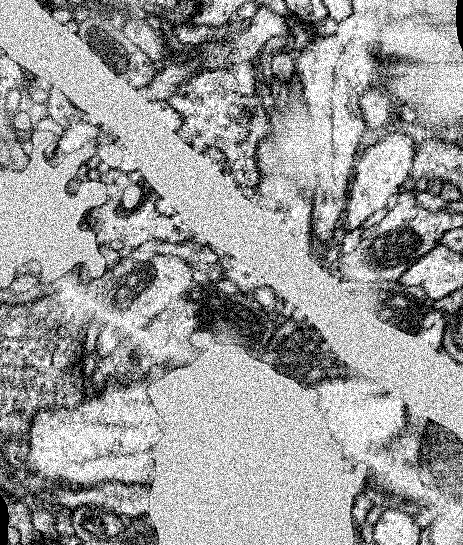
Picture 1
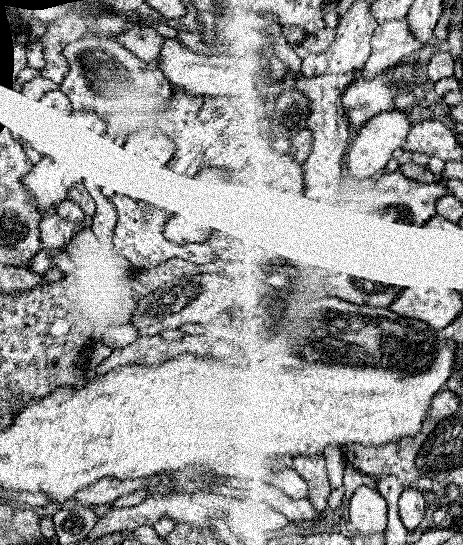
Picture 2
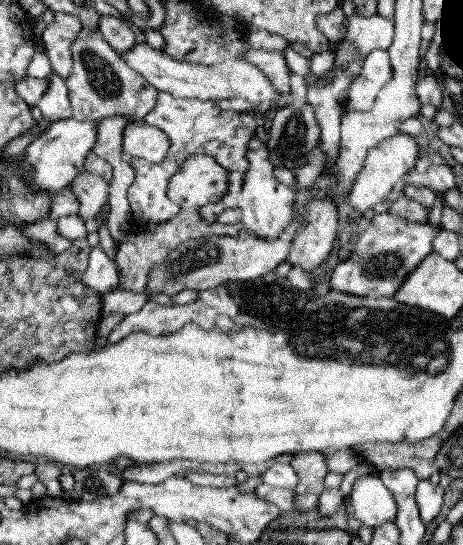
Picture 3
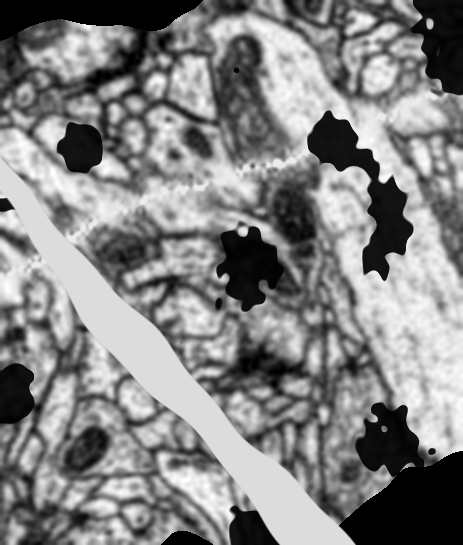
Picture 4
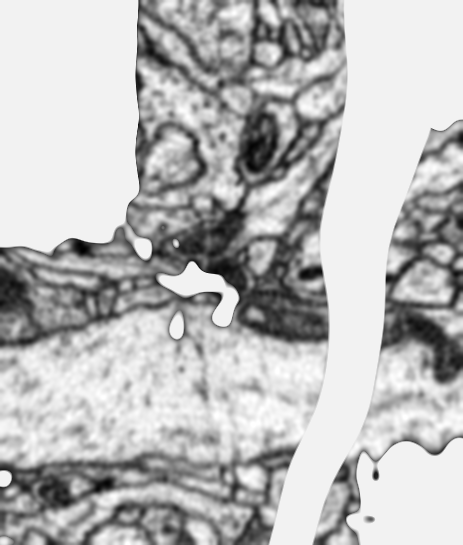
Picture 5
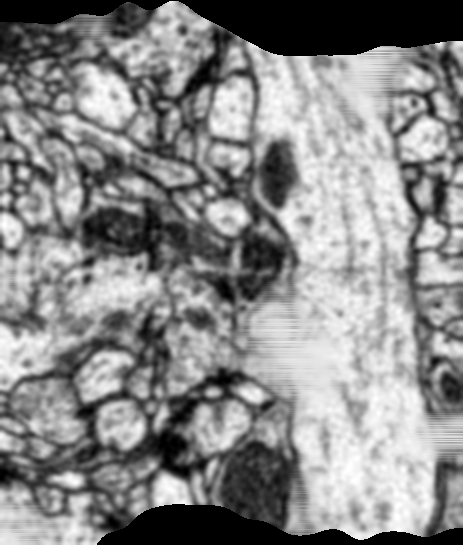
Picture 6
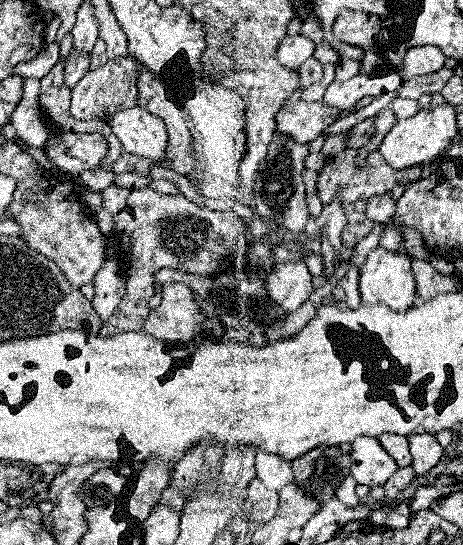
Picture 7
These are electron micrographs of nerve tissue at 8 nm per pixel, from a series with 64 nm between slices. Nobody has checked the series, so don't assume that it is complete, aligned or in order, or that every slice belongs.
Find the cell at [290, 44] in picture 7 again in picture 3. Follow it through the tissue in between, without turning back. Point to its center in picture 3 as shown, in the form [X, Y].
[273, 63]

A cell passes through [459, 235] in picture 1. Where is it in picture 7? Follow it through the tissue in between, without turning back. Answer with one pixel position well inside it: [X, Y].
[390, 238]

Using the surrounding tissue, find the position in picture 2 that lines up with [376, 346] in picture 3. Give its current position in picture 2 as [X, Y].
[368, 347]

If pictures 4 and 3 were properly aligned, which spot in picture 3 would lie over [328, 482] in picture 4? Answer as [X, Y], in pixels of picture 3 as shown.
[8, 257]

